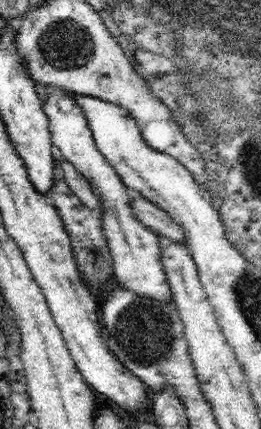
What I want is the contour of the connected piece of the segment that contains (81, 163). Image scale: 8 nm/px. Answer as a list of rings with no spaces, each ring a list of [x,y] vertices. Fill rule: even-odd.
[[[49,89],[47,98],[42,103],[43,110],[49,119],[51,142],[58,146],[66,161],[70,161],[74,168],[86,177],[92,194],[96,195],[101,203],[102,233],[112,258],[113,275],[118,283],[137,295],[173,302],[172,291],[161,262],[160,236],[138,220],[130,204],[132,199],[128,196],[127,186],[107,159],[100,154],[86,116],[71,95],[72,92],[62,89]]]

